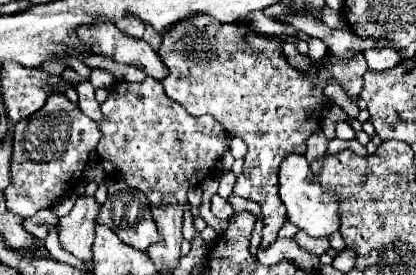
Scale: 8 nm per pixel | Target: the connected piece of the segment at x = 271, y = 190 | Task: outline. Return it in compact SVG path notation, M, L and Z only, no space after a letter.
M194 16L174 26L174 30L168 30L168 34L162 36L162 46L158 56L170 68L170 74L166 76L166 80L162 80L162 84L166 94L174 102L184 106L192 116L202 116L202 114L214 116L224 126L224 130L228 130L232 136L240 136L246 142L248 152L244 156L244 172L236 178L232 192L262 206L264 230L262 230L260 248L268 248L278 238L278 230L288 220L286 206L278 196L280 164L288 154L306 154L306 140L320 130L320 114L328 100L324 96L324 84L328 78L336 80L346 90L352 102L360 98L364 74L368 70L364 56L356 54L350 60L342 60L336 58L334 54L326 54L326 62L318 60L310 70L300 72L286 62L286 58L280 52L280 42L268 40L256 34L254 30L248 30L246 24L222 26L214 22L214 18L210 16Z

